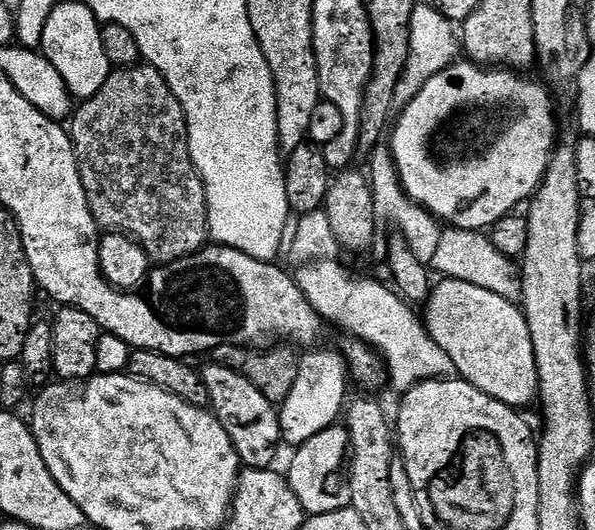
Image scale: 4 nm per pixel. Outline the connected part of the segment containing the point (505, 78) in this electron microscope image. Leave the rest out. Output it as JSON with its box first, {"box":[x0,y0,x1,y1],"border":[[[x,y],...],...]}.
{"box":[388,59,556,231],"border":[[[458,59],[444,71],[432,75],[432,79],[428,79],[428,83],[424,83],[422,90],[401,106],[402,114],[400,114],[400,109],[392,125],[394,134],[391,135],[390,142],[388,142],[390,155],[394,158],[394,165],[398,169],[398,178],[402,180],[402,190],[406,192],[406,196],[412,198],[417,205],[425,207],[429,213],[438,218],[439,222],[455,229],[486,231],[498,220],[513,214],[521,201],[523,203],[529,202],[533,198],[534,192],[538,190],[538,184],[542,182],[542,177],[546,174],[550,155],[556,148],[554,109],[550,106],[549,91],[540,82],[533,81],[530,77],[521,77],[522,75],[518,71],[507,71],[502,67],[475,65],[469,59]]]}

